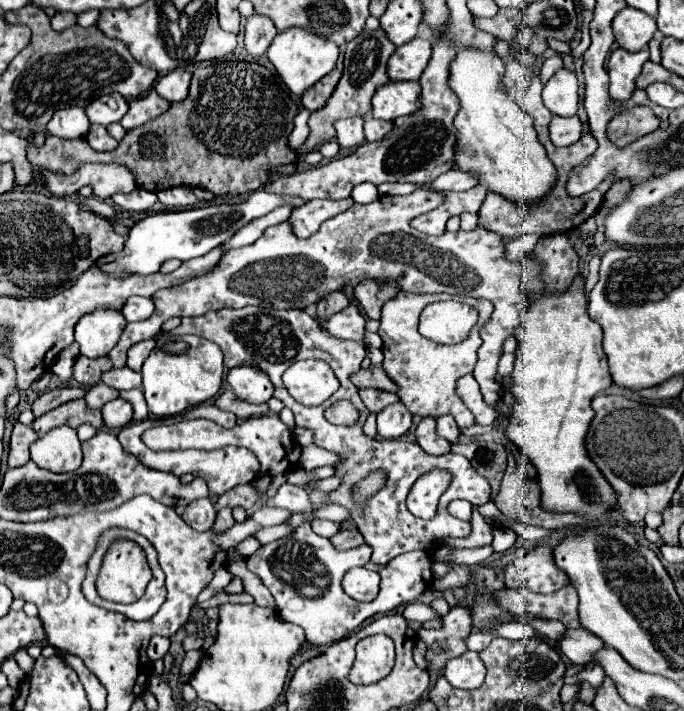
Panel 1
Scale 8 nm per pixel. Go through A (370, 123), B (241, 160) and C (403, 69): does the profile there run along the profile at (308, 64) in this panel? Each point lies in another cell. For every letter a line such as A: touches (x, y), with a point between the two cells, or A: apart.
A: apart
B: touches (285, 85)
C: apart

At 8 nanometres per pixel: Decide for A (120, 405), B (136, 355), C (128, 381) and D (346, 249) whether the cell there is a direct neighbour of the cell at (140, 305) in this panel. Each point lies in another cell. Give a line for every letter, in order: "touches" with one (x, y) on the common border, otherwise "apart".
A: apart
B: apart
C: apart
D: touches (146, 317)

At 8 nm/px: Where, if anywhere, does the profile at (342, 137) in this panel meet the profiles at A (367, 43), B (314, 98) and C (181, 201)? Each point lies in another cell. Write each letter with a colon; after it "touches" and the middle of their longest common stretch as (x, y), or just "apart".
A: touches (339, 120)
B: apart
C: apart

